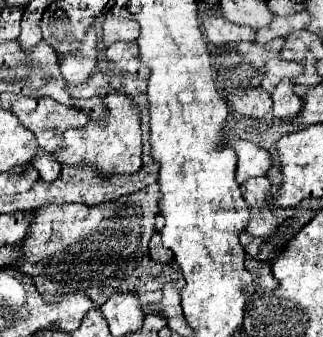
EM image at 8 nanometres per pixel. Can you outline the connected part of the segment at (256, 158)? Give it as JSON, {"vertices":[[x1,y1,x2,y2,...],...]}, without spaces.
{"vertices":[[234,140,230,146,236,150,238,166,236,166,236,182,242,184,246,178,252,176,264,176,270,168,270,154,262,148,258,148,254,142,248,140]]}

